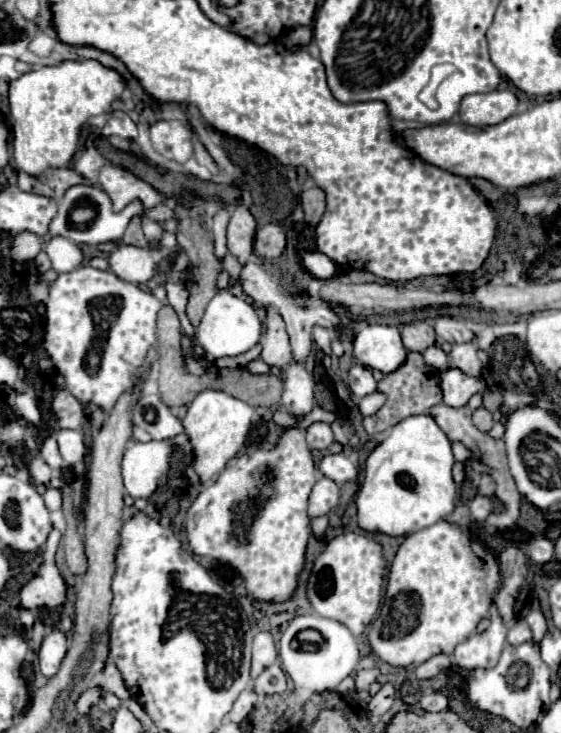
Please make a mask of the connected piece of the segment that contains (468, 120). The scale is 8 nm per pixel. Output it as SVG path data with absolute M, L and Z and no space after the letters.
M491 91L491 93L477 93L465 95L459 105L459 117L465 125L495 125L503 119L511 117L517 109L517 97L513 91Z

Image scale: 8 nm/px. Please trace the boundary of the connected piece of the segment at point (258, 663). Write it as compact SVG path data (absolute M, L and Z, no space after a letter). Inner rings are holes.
M257 633L253 639L253 661L251 661L251 677L255 679L263 669L277 661L277 647L271 633Z

